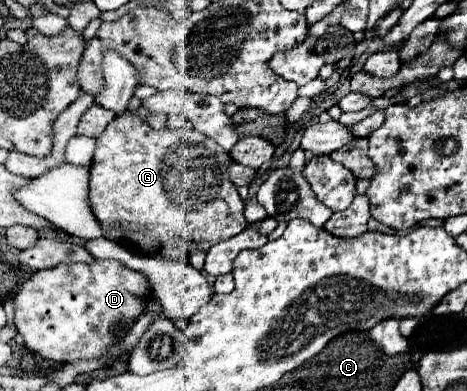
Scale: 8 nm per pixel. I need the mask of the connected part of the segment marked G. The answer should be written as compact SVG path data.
M127 110L123 116L115 118L95 142L95 158L89 180L93 214L97 216L105 238L127 244L145 256L189 262L189 256L197 248L209 250L213 244L245 230L245 204L237 194L237 186L227 178L229 162L229 154L225 154L219 144L205 134L197 130L183 132L169 128L159 132Z

